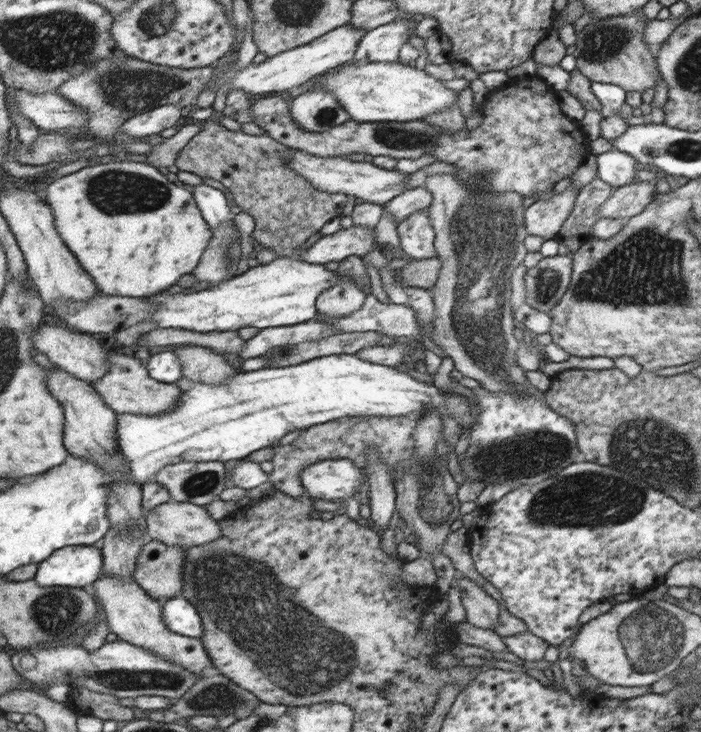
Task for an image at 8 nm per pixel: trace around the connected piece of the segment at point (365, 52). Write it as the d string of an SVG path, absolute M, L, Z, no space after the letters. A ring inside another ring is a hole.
M395 20L365 32L352 54L352 62L393 62L397 52L406 44L416 23L411 20Z

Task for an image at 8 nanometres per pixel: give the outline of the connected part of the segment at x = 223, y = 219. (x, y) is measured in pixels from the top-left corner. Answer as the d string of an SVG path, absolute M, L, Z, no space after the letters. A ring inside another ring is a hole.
M203 183L202 185L194 186L193 193L196 196L196 201L202 215L213 230L213 235L217 225L221 223L227 223L236 230L229 215L229 206L227 206L225 195L218 188L213 188L213 186Z

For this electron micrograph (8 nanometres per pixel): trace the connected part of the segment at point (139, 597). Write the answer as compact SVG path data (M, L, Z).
M103 574L90 589L101 600L109 630L115 633L119 640L148 648L151 652L172 660L191 672L196 672L201 678L206 674L207 676L217 674L216 664L209 656L203 639L173 632L164 619L163 604L149 596L149 593L137 583L136 578L117 579L117 577L107 577L107 574Z

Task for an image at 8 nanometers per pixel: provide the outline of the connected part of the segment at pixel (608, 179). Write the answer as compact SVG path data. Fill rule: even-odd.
M620 150L606 151L595 155L595 178L605 181L613 189L631 183L634 175L635 159Z

